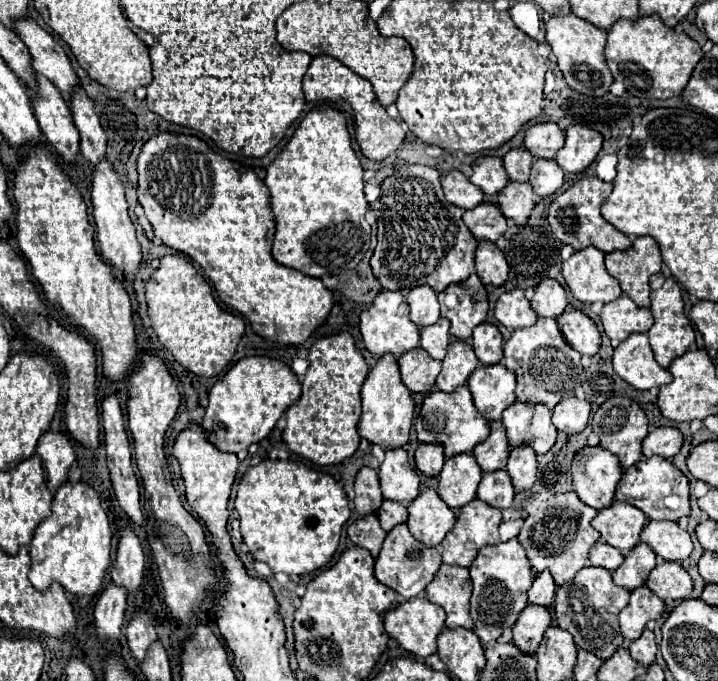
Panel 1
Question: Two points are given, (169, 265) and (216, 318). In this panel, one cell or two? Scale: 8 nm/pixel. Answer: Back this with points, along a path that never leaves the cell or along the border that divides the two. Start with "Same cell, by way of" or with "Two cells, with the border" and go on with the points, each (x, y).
Same cell, by way of (188, 285), (209, 319)

